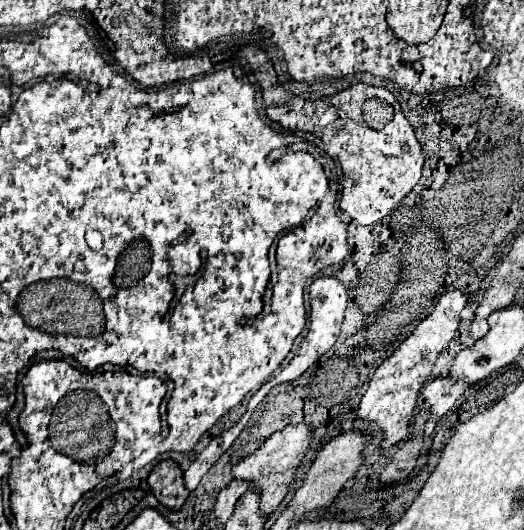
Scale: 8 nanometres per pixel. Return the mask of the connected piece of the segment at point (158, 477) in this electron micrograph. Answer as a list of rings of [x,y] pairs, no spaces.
[[[163,460],[151,470],[149,488],[155,498],[171,510],[179,510],[189,496],[183,484],[183,472],[173,460]]]

